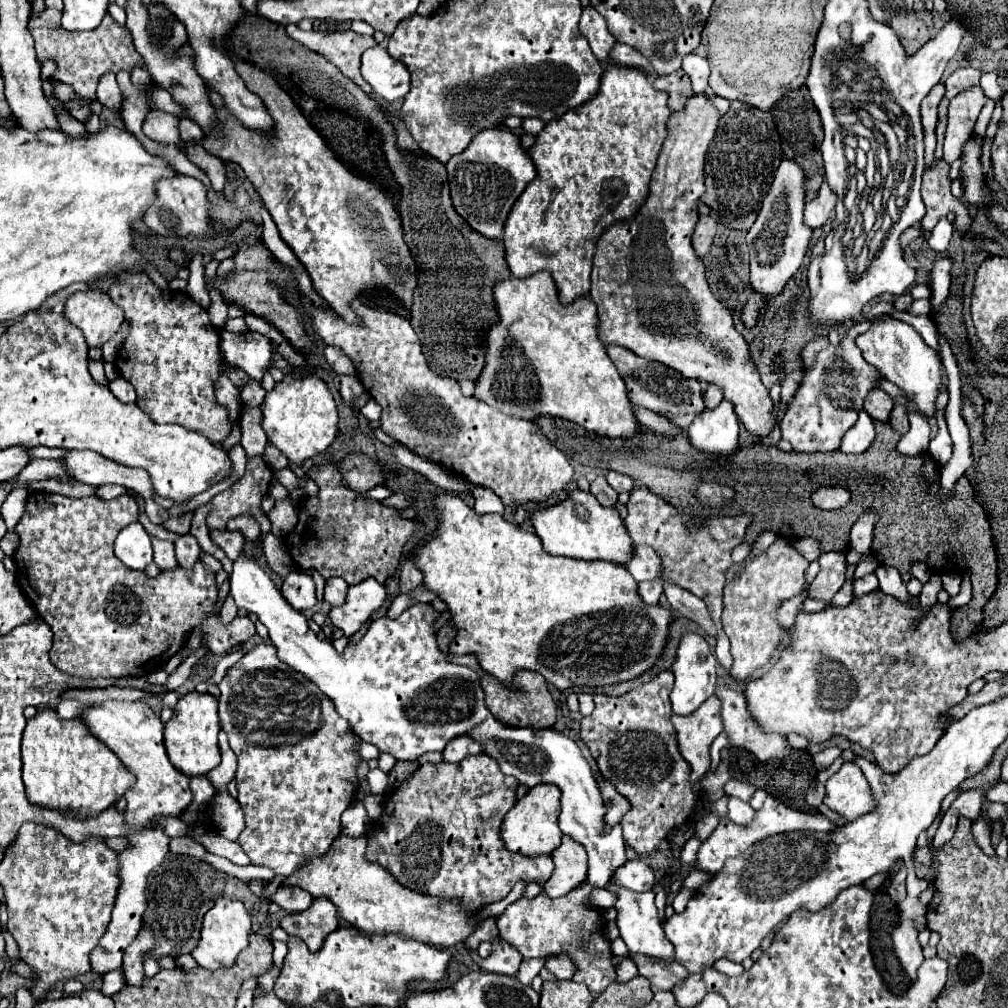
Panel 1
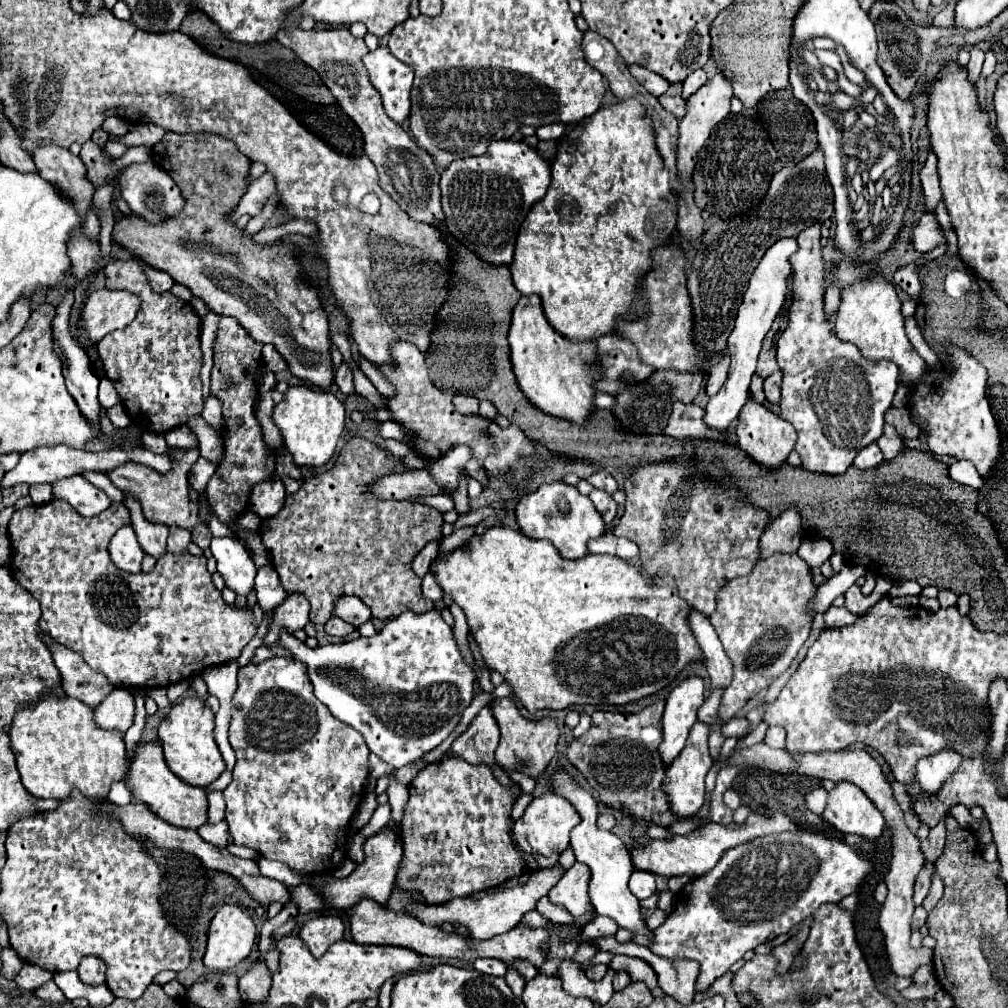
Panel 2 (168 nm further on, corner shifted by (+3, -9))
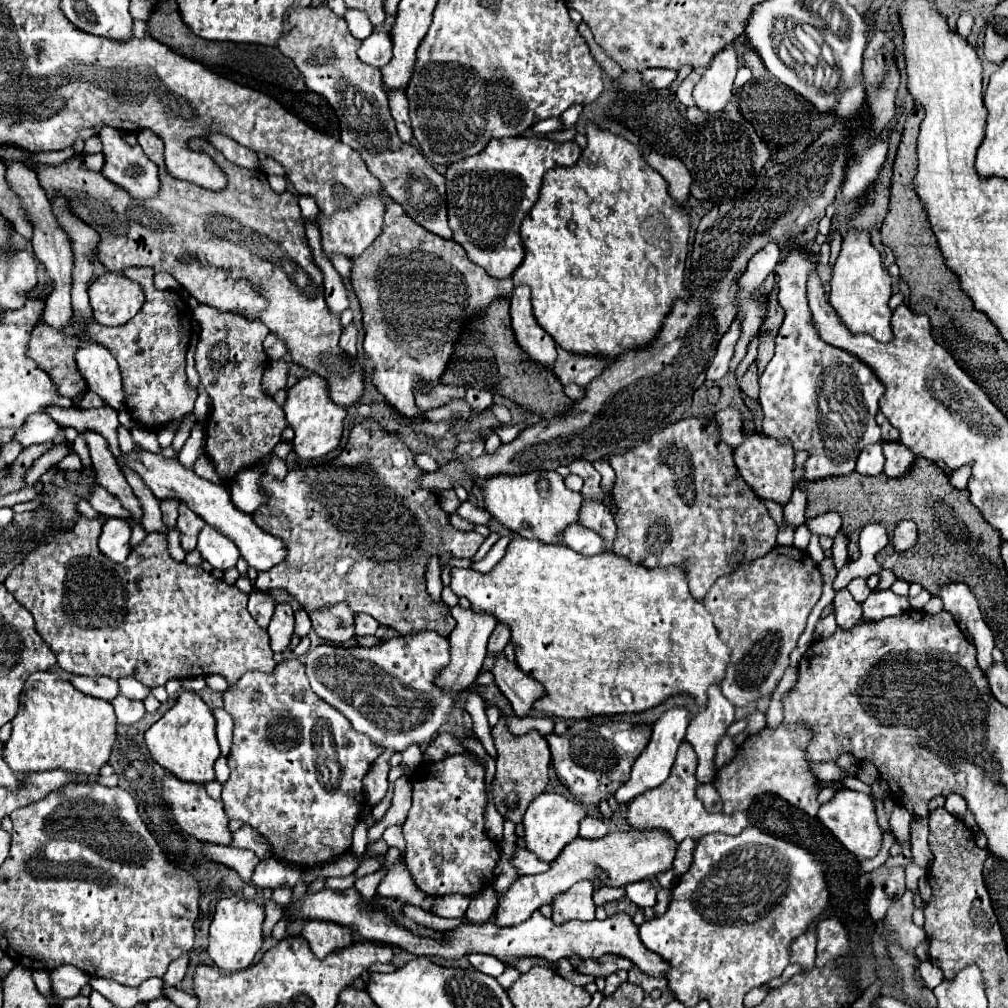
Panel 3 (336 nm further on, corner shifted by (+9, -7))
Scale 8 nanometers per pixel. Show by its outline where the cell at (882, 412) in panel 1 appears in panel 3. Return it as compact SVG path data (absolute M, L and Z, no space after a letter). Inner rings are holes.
M882 442L882 450L884 450L884 474L890 478L896 478L898 474L906 474L906 470L910 470L912 462L914 462L914 452L904 446L902 442Z

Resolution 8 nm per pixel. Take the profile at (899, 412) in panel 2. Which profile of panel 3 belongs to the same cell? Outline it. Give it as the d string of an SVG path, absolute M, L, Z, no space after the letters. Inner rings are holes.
M882 412L876 414L876 422L878 422L878 426L882 428L882 440L898 440L898 438L900 438L898 430L888 422L888 418L886 418Z

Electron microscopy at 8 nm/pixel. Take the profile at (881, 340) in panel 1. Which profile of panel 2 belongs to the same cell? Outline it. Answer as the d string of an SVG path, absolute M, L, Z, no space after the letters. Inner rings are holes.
M868 274L856 284L842 290L842 302L836 312L836 336L840 340L856 344L864 358L884 358L894 362L900 368L900 378L904 380L904 384L918 380L926 370L926 362L918 356L906 336L896 288L882 274Z

